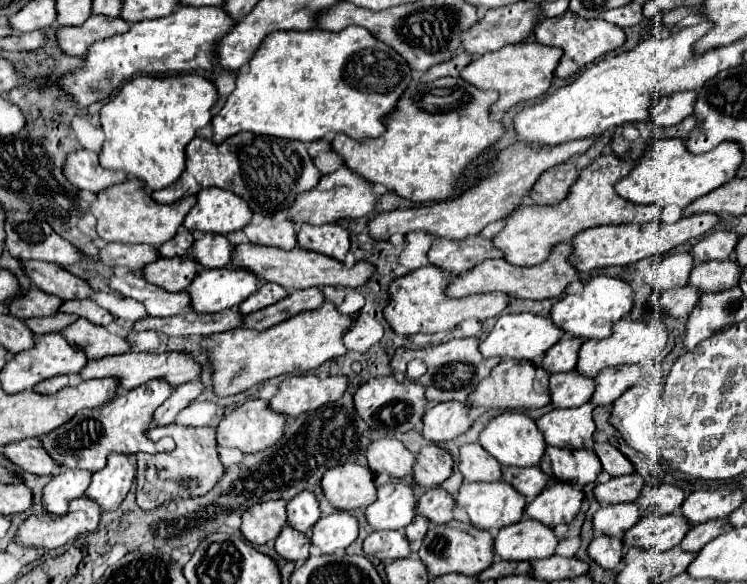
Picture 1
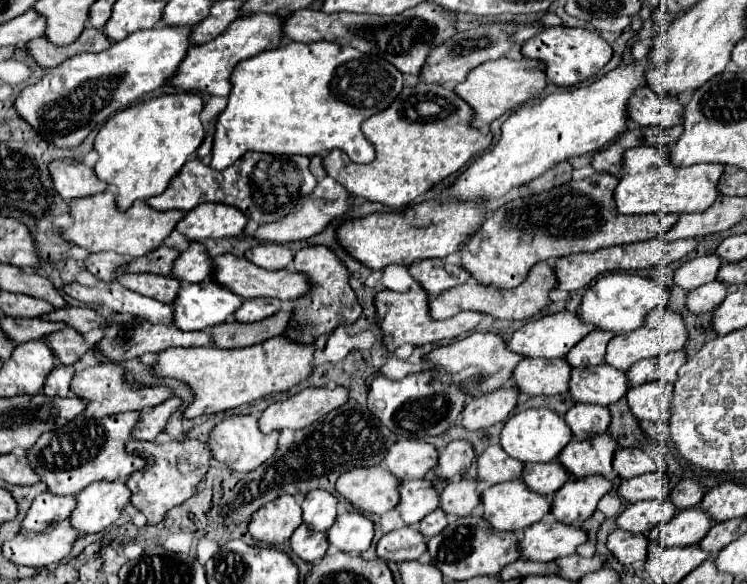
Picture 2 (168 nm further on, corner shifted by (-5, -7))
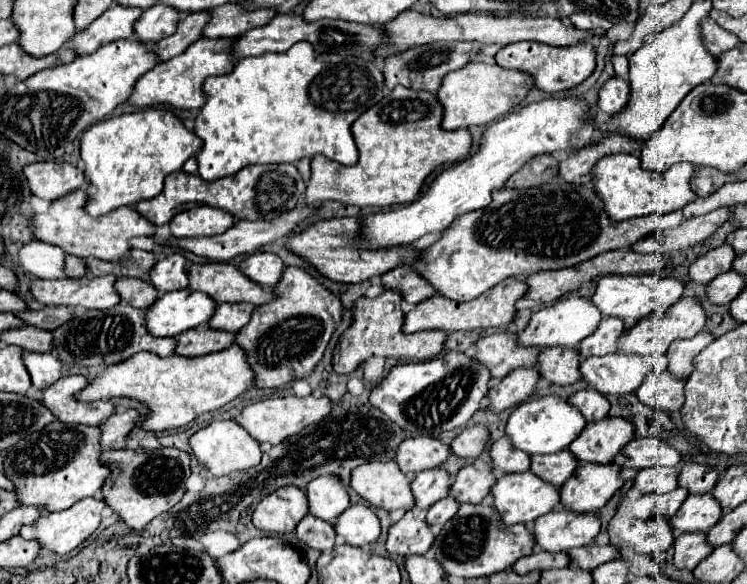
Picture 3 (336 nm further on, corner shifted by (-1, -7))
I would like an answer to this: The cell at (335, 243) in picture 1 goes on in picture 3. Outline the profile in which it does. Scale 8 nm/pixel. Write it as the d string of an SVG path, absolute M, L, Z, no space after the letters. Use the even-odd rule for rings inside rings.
M287 267L273 291L277 293L275 299L255 307L251 321L235 335L235 345L245 351L247 363L253 369L253 385L257 389L281 387L293 379L307 377L321 361L343 311L339 297L319 285L305 269Z

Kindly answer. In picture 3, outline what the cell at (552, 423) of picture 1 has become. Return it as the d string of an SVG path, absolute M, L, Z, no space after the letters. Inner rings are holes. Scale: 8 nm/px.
M583 389L577 391L569 397L569 401L583 413L583 417L587 421L599 421L609 413L609 401L607 397L603 397L599 391L593 389Z

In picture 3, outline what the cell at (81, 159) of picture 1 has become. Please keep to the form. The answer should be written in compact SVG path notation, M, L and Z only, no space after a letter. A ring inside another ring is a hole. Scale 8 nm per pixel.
M59 161L31 163L23 167L21 173L31 193L45 201L59 199L59 195L67 195L67 191L75 191L87 183L85 175L75 165Z

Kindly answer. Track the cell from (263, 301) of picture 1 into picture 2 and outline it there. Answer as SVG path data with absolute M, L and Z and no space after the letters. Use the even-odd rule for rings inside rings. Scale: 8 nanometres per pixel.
M245 299L243 305L235 311L235 319L243 321L243 323L251 323L251 321L261 321L265 317L275 315L281 309L281 301L279 299Z

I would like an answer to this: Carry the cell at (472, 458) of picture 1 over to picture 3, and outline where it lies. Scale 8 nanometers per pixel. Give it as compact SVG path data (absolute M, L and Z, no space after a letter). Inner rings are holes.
M501 437L499 441L491 445L491 461L493 461L493 469L499 475L501 473L523 473L523 471L529 471L531 455L513 447L513 443L507 437Z

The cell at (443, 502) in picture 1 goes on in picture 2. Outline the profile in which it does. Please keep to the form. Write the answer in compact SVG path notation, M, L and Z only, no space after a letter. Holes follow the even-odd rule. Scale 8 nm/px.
M461 479L461 481L449 481L443 493L439 495L439 509L445 515L465 517L479 505L479 493L477 493L477 481Z

